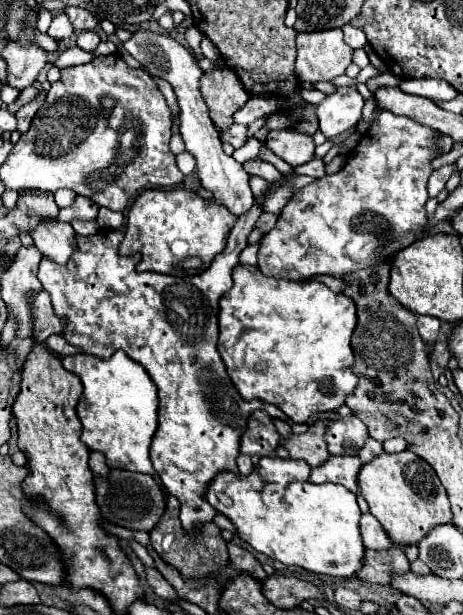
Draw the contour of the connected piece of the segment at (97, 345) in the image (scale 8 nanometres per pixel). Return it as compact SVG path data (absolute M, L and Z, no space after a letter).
M253 204L253 210L237 218L237 224L233 226L225 250L215 256L209 270L201 272L199 276L191 278L175 278L175 276L163 276L157 272L137 272L136 266L141 255L119 256L117 248L123 240L123 232L119 230L103 230L93 236L79 236L79 250L75 250L75 258L71 258L71 266L59 266L51 262L49 258L41 260L39 266L39 280L43 288L51 294L53 308L59 316L67 318L67 330L65 340L73 346L79 346L83 352L109 358L111 352L123 350L127 356L131 356L135 362L139 362L145 372L151 376L159 390L159 426L153 436L151 444L151 460L153 468L161 478L161 484L165 486L167 494L175 496L181 504L181 524L183 530L189 534L195 534L197 526L203 522L213 522L217 516L217 510L207 502L205 492L207 486L213 482L213 478L221 472L233 472L237 470L237 456L239 456L239 442L243 432L247 430L249 416L255 410L263 410L273 418L281 418L289 423L292 432L301 434L309 429L306 424L295 424L283 414L283 410L275 408L273 404L259 402L259 400L243 400L233 386L225 362L219 354L217 340L219 340L219 300L225 292L233 286L233 268L237 266L239 252L247 246L247 236L253 230L253 224L257 222L259 214L263 210Z

